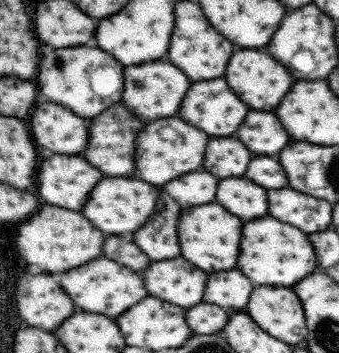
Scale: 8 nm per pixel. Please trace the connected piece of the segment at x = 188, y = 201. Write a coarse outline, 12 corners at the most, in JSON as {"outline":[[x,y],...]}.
{"outline":[[207,172],[171,180],[165,190],[181,206],[213,202],[217,180]]}

